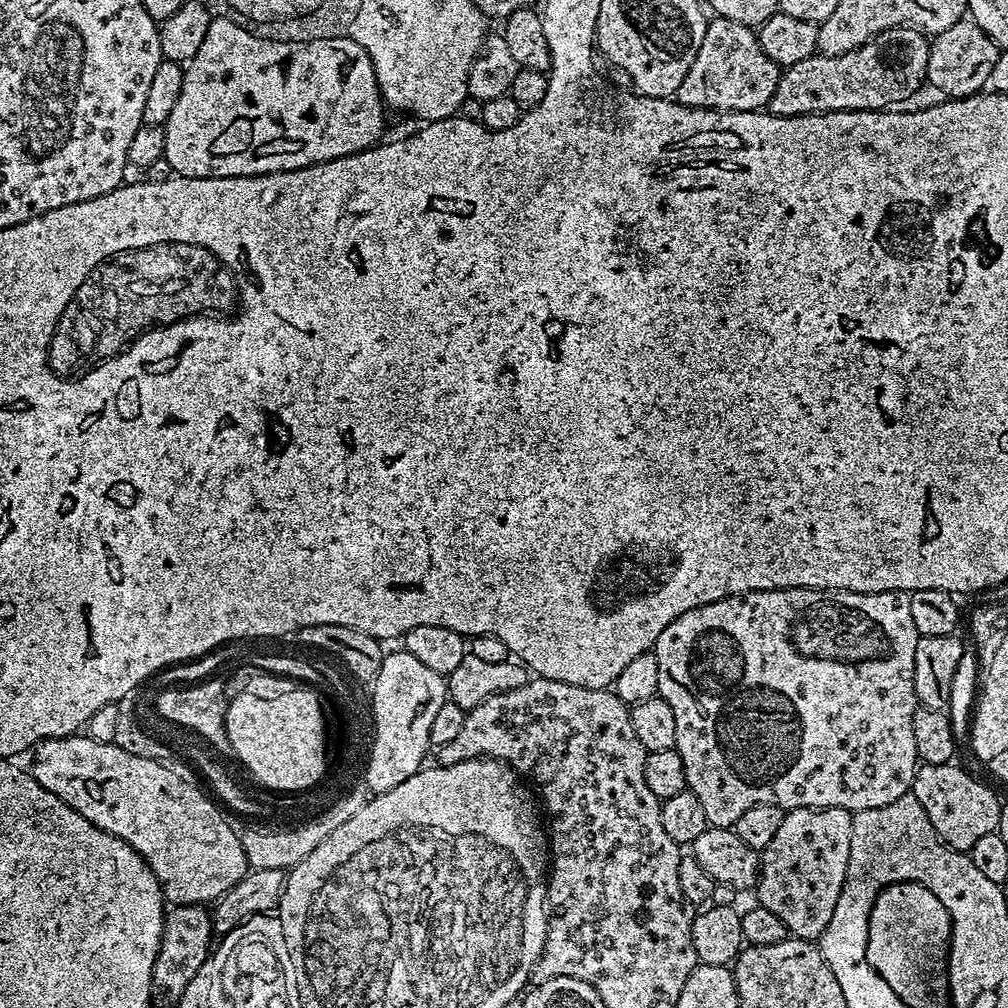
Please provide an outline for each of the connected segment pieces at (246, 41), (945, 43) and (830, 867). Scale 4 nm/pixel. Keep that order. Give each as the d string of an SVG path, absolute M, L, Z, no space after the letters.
M221 14L212 18L202 46L188 61L183 69L181 90L177 102L170 111L170 116L162 125L164 129L164 159L170 162L173 173L178 176L193 176L194 178L214 178L215 176L261 176L271 172L298 170L311 164L321 164L334 158L349 156L381 143L384 132L384 112L386 106L380 98L376 85L376 75L372 70L366 50L354 42L351 35L345 34L338 38L322 38L318 42L274 42L258 38L255 31L243 28L243 23L235 19L227 20L227 15Z
M963 18L949 29L933 35L928 45L929 85L933 84L944 98L975 96L987 85L990 70L994 70L994 62L998 62L1001 49L970 18Z
M794 808L785 811L774 838L770 838L770 846L759 853L754 885L759 907L778 917L795 939L819 941L830 918L834 918L834 906L838 906L850 860L852 818L853 813L841 808Z

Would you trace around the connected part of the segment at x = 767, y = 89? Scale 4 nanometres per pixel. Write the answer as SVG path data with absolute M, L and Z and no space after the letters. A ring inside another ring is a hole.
M712 18L704 37L695 45L690 70L674 97L688 108L713 108L715 112L758 112L767 109L780 81L782 68L763 52L757 33L747 24Z

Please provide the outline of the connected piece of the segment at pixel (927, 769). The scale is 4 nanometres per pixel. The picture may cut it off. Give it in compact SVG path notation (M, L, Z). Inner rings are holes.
M956 762L921 763L916 769L911 795L922 802L922 810L926 810L926 818L930 818L930 826L934 826L937 836L958 852L966 854L974 842L978 842L978 838L983 838L1000 827L1001 797L996 797L994 789L987 788L970 773L963 772Z

